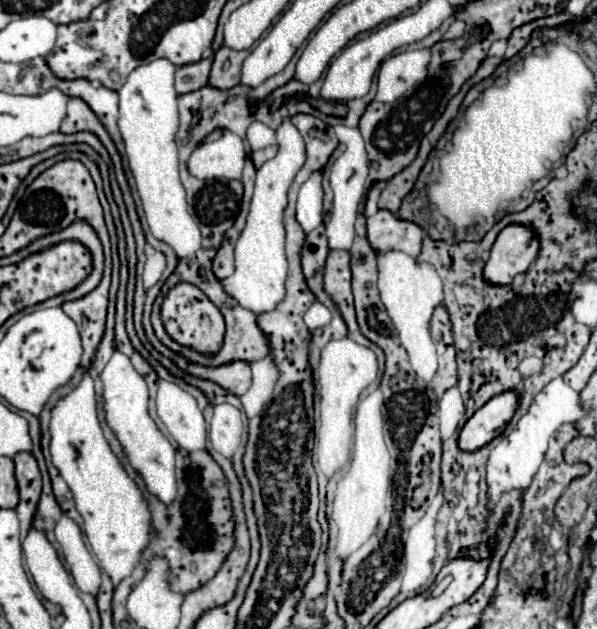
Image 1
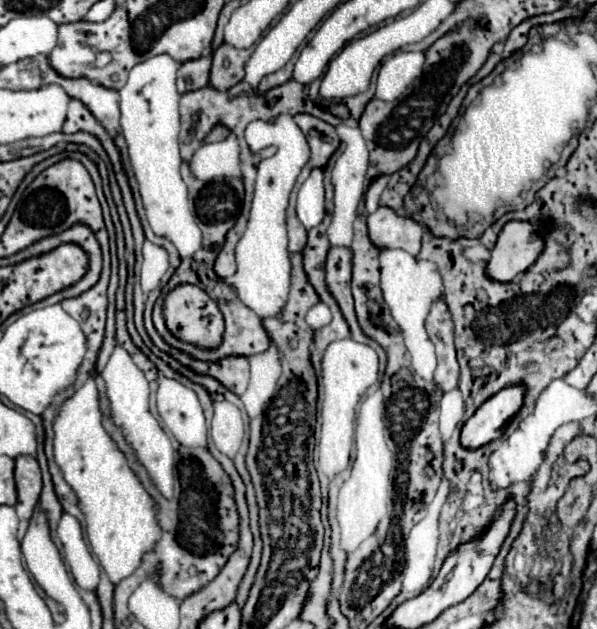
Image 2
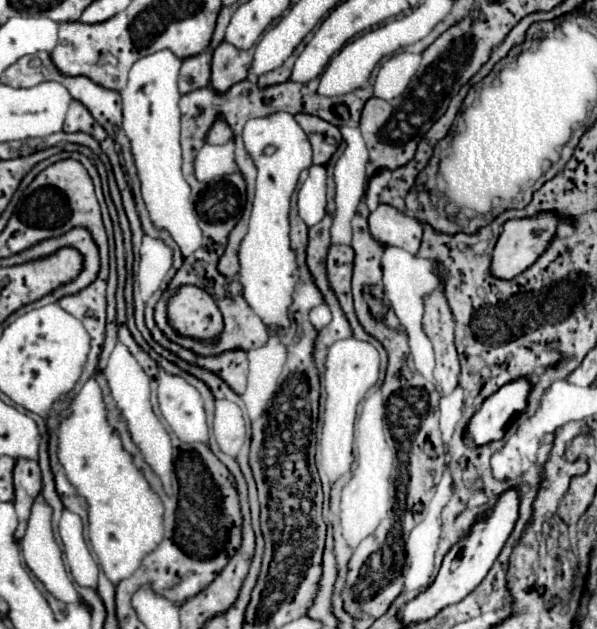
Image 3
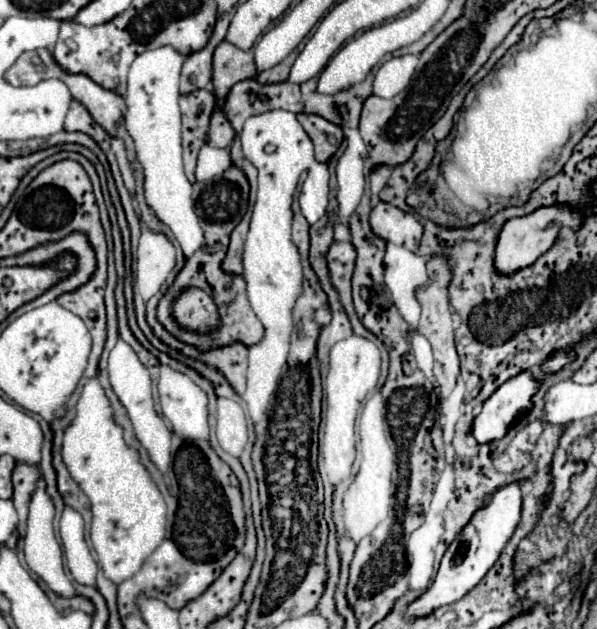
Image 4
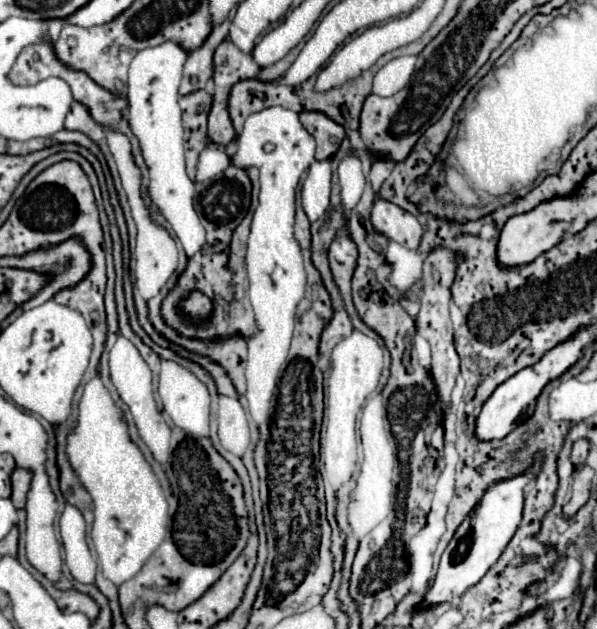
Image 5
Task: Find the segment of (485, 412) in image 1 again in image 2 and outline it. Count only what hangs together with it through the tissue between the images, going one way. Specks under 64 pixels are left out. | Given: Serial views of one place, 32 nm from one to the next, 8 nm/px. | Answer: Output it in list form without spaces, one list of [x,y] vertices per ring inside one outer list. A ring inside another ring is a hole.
[[[524,384],[506,386],[490,396],[462,428],[462,444],[466,448],[480,448],[500,438],[512,418],[524,404]]]

